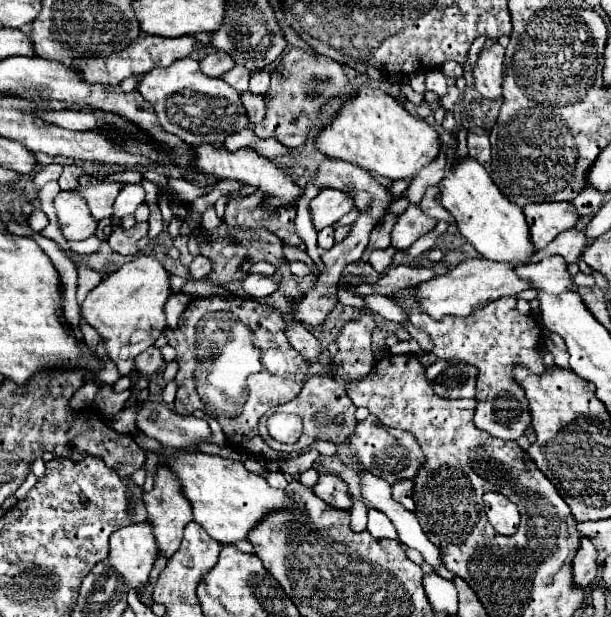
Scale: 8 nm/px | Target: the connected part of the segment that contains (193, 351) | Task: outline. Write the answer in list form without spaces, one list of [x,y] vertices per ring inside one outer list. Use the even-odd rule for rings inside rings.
[[[194,298],[184,314],[180,316],[178,326],[166,328],[164,336],[168,344],[176,348],[176,362],[178,374],[174,378],[178,392],[174,408],[178,414],[188,416],[194,410],[204,410],[208,416],[218,420],[224,430],[224,436],[230,444],[240,444],[240,436],[258,438],[258,420],[260,416],[284,402],[294,400],[304,384],[304,376],[308,372],[308,362],[288,344],[284,334],[284,320],[282,314],[266,304],[260,304],[250,298]]]

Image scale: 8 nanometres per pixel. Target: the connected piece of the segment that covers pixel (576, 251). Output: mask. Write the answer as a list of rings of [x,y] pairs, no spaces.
[[[570,228],[558,234],[544,250],[536,252],[534,262],[540,262],[542,258],[548,258],[548,256],[562,256],[566,264],[574,264],[574,262],[580,262],[580,256],[584,254],[586,246],[588,246],[586,232],[580,228]]]

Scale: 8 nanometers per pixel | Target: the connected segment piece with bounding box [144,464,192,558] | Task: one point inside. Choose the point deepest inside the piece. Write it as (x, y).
(168, 511)

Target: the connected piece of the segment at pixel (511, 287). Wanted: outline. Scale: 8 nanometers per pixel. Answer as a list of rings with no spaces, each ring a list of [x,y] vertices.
[[[472,258],[464,260],[444,276],[436,276],[422,286],[414,288],[420,308],[426,310],[432,318],[444,318],[444,316],[470,316],[474,310],[502,298],[502,296],[516,296],[522,290],[528,290],[530,282],[518,278],[514,270],[514,262],[494,262],[486,258]]]

